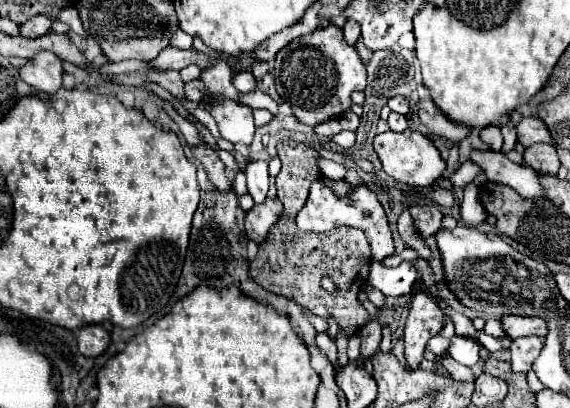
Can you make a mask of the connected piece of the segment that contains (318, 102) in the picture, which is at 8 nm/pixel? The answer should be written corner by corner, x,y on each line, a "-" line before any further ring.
334,24
318,28
310,36
296,38
282,48
276,54
274,74
278,94
286,104
290,104
294,116
308,126
316,126
346,112
352,104
350,94
366,88
366,66
356,48
344,40
342,30

